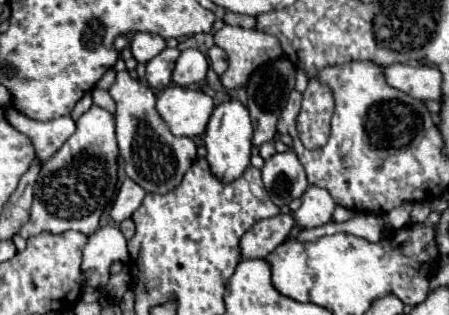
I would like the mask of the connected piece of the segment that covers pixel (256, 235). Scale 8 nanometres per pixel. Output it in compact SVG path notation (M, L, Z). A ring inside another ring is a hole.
M276 215L262 219L248 229L240 239L240 257L242 259L262 259L272 253L294 227L292 215Z

